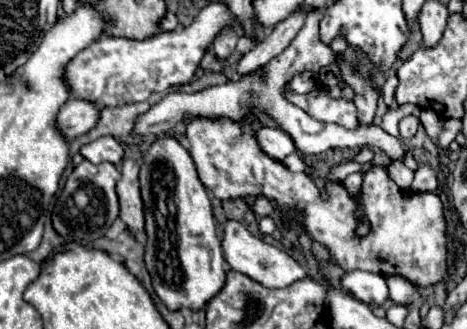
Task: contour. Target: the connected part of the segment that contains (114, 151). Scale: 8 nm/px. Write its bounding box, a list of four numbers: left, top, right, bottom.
[81,136,123,166]

